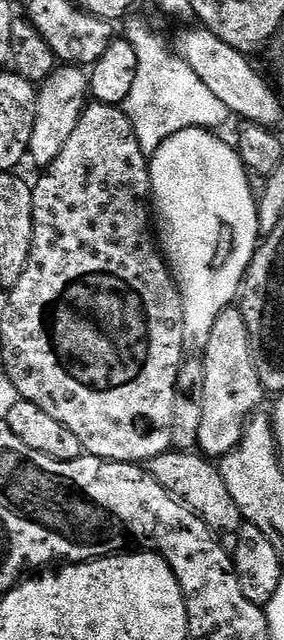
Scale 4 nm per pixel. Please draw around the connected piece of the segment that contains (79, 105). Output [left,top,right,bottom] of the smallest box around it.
[28,66,90,166]

